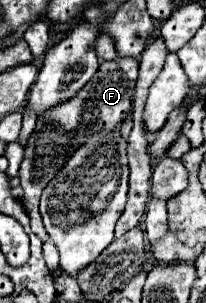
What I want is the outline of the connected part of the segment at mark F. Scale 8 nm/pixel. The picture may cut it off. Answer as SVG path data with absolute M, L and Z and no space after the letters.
M116 58L112 62L102 62L98 72L92 76L92 80L80 92L76 92L72 100L66 100L64 104L56 104L56 108L50 108L48 112L44 112L44 116L38 116L36 128L28 138L28 144L24 146L24 160L20 164L20 186L24 188L22 204L30 216L32 232L40 240L48 238L48 234L44 232L42 216L38 212L40 192L64 166L70 152L74 152L80 144L84 144L86 136L102 130L112 132L122 124L124 116L132 110L136 78L138 78L136 58Z

